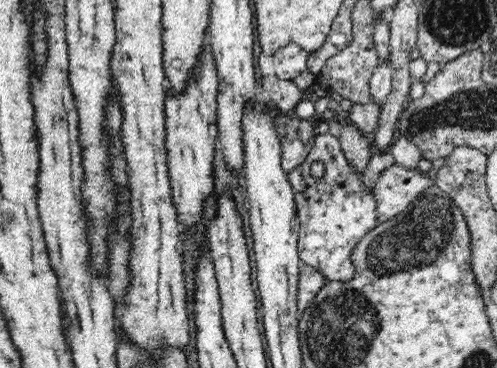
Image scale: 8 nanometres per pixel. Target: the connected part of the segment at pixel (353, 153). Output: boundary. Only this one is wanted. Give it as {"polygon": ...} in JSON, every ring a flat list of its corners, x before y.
{"polygon":[[337,114,335,117,342,123,339,140,341,141,344,157,348,160,356,174,362,174,366,170,368,161,375,153,372,137,371,135,364,134,354,124,349,123,346,117,344,118]]}

